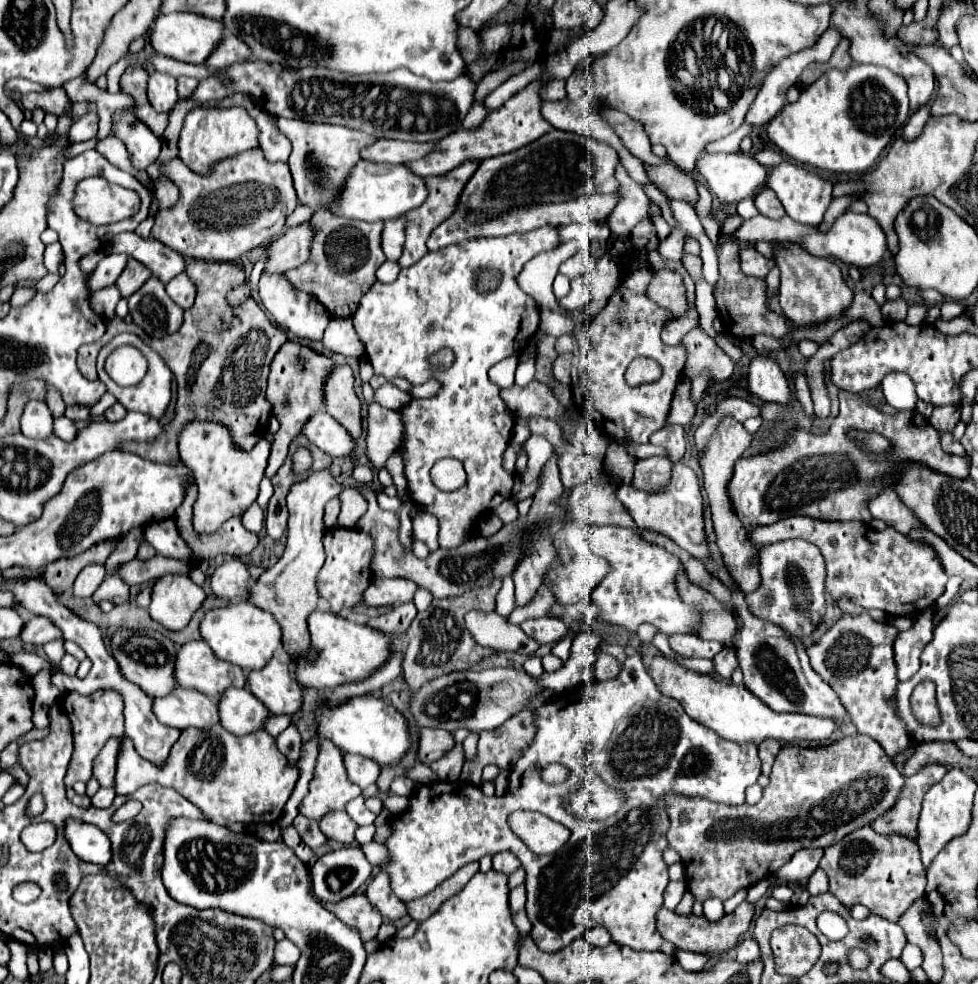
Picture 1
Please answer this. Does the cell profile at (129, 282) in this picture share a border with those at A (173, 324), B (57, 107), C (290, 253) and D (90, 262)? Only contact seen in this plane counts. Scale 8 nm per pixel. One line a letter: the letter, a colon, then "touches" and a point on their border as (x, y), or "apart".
A: touches (139, 288)
B: apart
C: apart
D: apart

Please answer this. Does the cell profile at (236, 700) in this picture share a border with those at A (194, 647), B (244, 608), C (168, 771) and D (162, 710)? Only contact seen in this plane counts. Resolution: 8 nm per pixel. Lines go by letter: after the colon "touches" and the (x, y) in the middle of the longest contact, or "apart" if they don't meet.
A: touches (229, 688)
B: apart
C: touches (235, 734)
D: touches (218, 712)

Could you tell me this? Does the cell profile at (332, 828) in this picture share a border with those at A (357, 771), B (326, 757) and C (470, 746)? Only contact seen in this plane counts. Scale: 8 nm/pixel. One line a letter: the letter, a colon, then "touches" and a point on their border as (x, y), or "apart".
A: apart
B: touches (330, 811)
C: apart

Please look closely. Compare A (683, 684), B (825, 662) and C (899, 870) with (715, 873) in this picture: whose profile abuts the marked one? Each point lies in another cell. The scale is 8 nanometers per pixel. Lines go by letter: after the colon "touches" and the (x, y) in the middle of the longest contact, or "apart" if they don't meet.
A: touches (791, 744)
B: touches (878, 743)
C: touches (845, 836)

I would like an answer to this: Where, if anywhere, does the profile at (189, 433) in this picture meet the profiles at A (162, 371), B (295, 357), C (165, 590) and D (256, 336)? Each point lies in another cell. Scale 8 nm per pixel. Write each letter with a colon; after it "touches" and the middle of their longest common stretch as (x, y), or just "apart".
A: apart
B: touches (267, 458)
C: apart
D: touches (220, 424)

